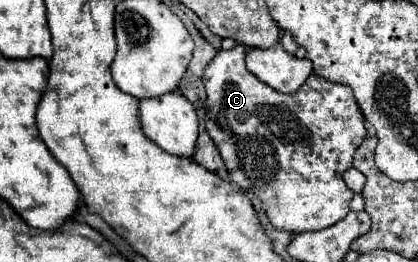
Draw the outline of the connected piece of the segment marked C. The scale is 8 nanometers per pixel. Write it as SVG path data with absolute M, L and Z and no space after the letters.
M235 45L229 51L219 51L205 67L203 75L207 89L205 129L225 161L229 179L263 203L265 215L279 231L297 235L331 227L351 211L349 205L353 191L345 185L343 173L351 169L355 149L365 139L365 119L359 111L357 101L353 99L351 87L329 83L313 71L309 75L309 81L305 81L299 91L293 95L281 95L247 71L245 51L245 45Z

